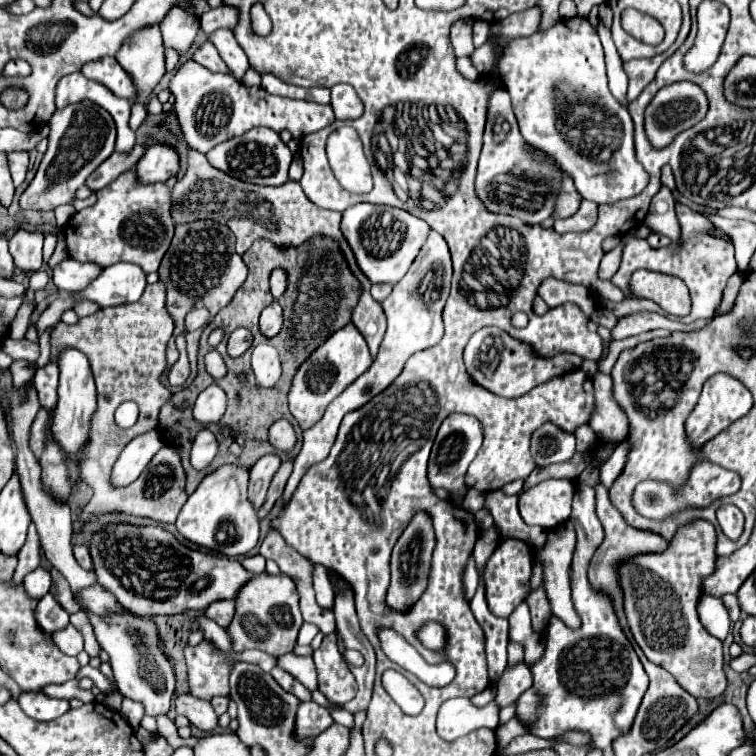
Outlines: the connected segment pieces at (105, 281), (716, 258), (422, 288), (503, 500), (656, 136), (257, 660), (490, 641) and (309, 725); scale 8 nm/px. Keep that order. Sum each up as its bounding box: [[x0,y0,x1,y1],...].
[[69,263,145,309],[611,203,737,323],[283,233,451,503],[485,491,547,551],[645,81,709,147],[185,639,275,701],[471,581,509,681],[295,701,333,737]]

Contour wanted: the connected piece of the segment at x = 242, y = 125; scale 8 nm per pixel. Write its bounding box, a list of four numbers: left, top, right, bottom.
[169,61,333,153]

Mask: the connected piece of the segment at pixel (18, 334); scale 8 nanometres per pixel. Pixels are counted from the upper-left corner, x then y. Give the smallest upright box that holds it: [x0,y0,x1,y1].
[9,303,31,339]

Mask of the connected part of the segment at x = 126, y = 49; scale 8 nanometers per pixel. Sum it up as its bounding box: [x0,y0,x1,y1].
[115,25,165,103]

